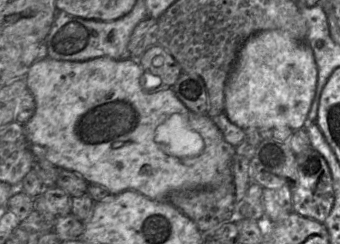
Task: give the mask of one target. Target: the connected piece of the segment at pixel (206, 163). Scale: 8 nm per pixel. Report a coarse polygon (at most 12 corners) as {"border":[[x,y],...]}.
{"border":[[132,58],[36,60],[34,157],[111,195],[221,185],[235,147]]}

